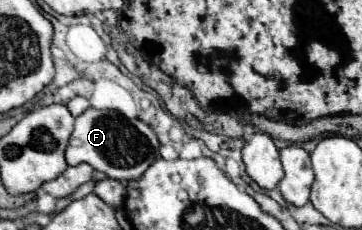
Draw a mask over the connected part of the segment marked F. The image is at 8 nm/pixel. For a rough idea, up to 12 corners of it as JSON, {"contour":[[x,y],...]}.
{"contour":[[89,107],[65,159],[111,179],[139,179],[159,155],[141,119]]}

